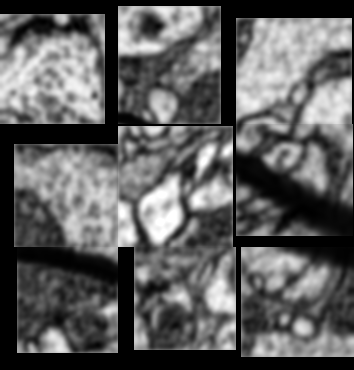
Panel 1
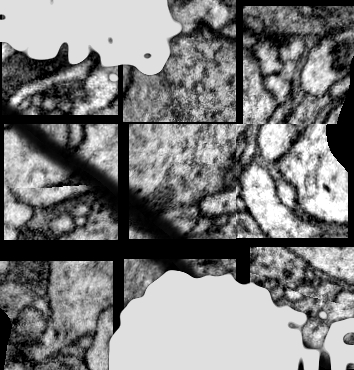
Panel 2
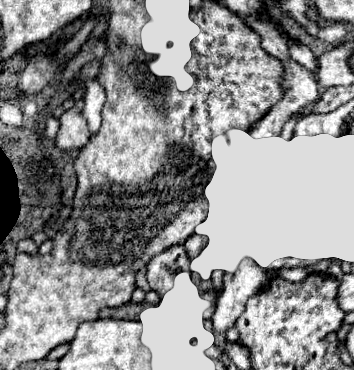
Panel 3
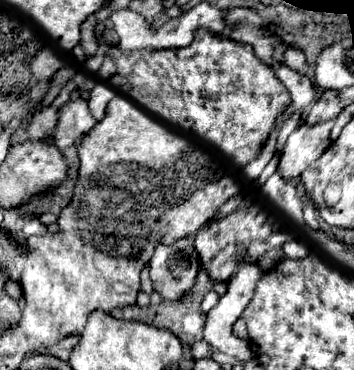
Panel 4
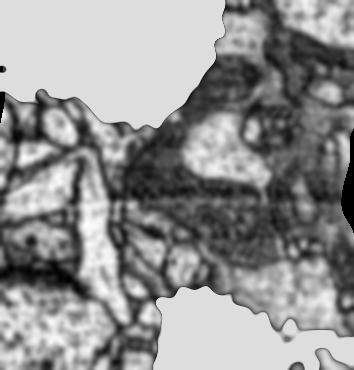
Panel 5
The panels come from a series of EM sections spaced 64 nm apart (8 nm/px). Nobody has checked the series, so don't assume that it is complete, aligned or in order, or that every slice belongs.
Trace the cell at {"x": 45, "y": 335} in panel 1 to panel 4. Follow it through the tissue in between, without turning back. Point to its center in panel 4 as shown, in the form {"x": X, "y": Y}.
{"x": 174, "y": 271}

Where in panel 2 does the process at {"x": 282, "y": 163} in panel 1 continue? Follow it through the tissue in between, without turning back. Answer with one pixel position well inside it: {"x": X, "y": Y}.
{"x": 275, "y": 137}

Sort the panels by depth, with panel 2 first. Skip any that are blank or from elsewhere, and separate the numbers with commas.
2, 4, 3, 5, 1

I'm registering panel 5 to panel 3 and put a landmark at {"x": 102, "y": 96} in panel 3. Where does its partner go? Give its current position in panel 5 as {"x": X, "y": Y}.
{"x": 240, "y": 112}

